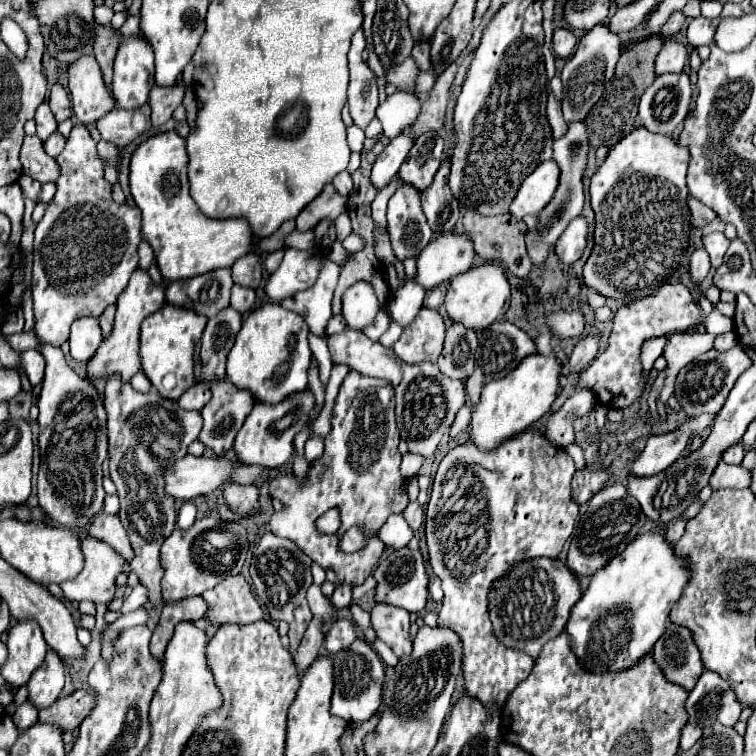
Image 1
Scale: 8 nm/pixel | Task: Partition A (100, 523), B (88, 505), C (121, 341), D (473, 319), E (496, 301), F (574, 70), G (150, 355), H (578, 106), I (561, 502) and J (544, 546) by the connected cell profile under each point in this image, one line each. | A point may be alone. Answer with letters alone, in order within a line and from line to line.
A
B
C
D E
F H
G
I J

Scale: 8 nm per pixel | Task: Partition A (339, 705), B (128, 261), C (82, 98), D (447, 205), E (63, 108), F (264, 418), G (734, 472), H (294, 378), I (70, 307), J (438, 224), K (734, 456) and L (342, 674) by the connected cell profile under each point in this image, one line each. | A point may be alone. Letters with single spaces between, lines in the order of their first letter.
A L
B I
C
D J
E
F
G
H
K

